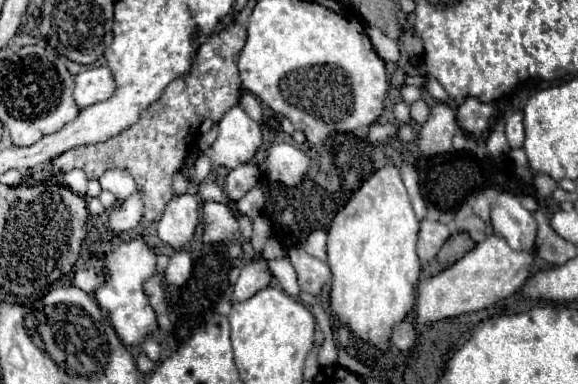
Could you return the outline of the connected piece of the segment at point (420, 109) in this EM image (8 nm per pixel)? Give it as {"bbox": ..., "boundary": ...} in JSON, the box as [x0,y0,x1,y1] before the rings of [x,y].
{"bbox":[410,100,430,124],"boundary":[[[418,100],[418,102],[414,102],[410,106],[410,112],[412,112],[412,120],[416,124],[424,124],[426,122],[426,116],[430,114],[430,108],[428,108],[428,104],[424,100]]]}

